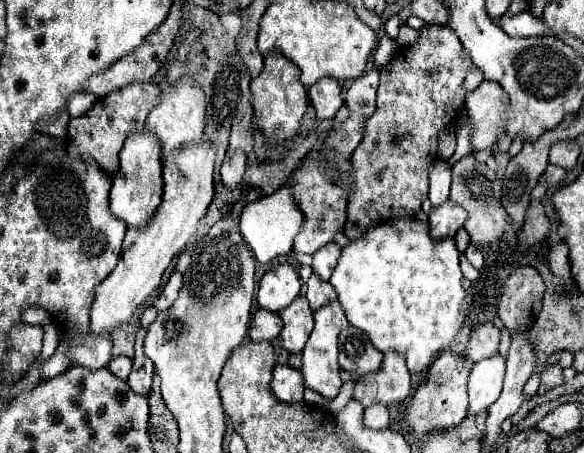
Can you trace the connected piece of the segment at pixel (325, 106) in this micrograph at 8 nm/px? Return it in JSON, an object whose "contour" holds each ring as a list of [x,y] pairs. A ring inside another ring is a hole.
{"contour":[[[321,78],[319,82],[315,82],[309,88],[309,98],[313,108],[317,110],[317,118],[321,120],[333,118],[343,106],[343,94],[335,78]]]}

